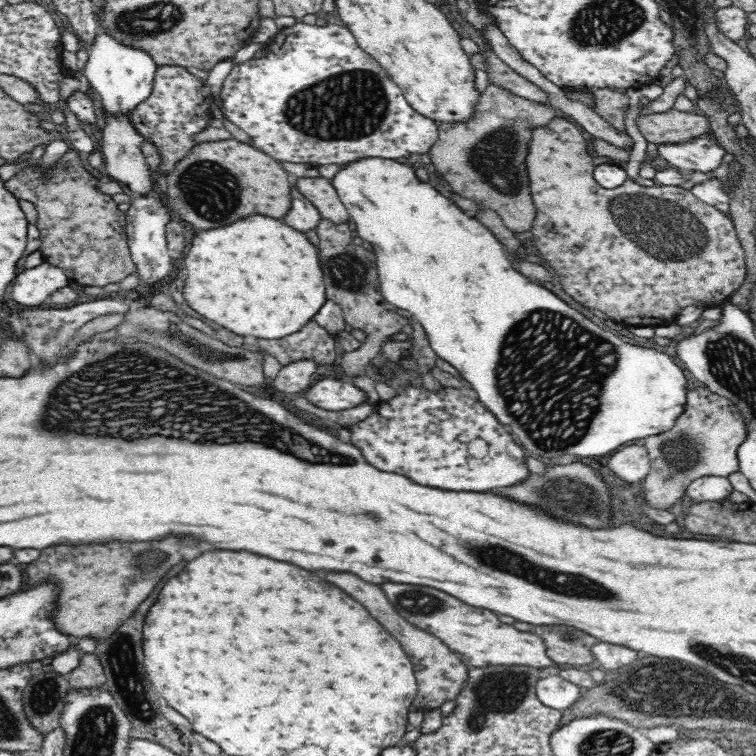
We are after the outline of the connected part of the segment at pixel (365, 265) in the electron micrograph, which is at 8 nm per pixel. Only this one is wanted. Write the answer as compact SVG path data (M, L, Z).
M322 218L322 222L316 226L316 232L320 238L318 254L320 254L322 272L324 272L328 300L336 302L342 308L346 324L350 324L352 328L364 330L368 334L368 340L362 342L362 348L358 352L352 352L352 354L346 352L342 356L342 370L344 370L342 380L352 382L352 378L364 374L366 366L370 364L372 358L378 356L376 352L380 352L384 342L390 342L390 336L402 332L402 328L410 324L410 320L404 316L396 316L398 308L388 304L386 298L382 296L380 276L376 268L376 254L372 252L372 246L368 246L368 242L364 242L356 232L350 230L348 222L336 224Z

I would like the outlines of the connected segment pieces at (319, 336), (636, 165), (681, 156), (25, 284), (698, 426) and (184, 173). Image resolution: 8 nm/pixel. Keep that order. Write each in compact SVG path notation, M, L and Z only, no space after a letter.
M318 322L304 324L300 332L288 334L284 338L276 340L252 340L256 346L260 346L270 356L278 358L282 366L292 364L296 360L314 360L316 366L332 364L336 360L336 344L334 336L324 330Z
M650 84L650 86L638 86L638 88L628 88L626 90L626 96L630 98L630 106L628 106L628 112L626 112L626 134L634 140L634 150L630 154L630 162L628 162L628 168L626 168L626 174L628 174L628 180L638 180L640 178L640 170L642 170L642 164L646 162L648 158L648 142L646 138L642 136L642 132L638 130L636 126L636 118L642 116L642 104L640 104L640 98L648 98L650 102L656 100L658 96L664 94L664 88L662 86L656 86L656 84Z
M694 138L688 144L658 144L660 158L668 160L680 172L716 172L726 156L718 142Z
M44 260L44 264L18 274L12 282L12 300L26 306L38 308L50 294L68 286L68 276L62 268L56 268Z
M706 386L688 388L688 402L674 428L656 436L644 438L644 448L650 456L650 474L644 478L646 504L656 510L668 510L686 496L686 488L702 476L728 478L740 470L738 446L746 440L748 428L744 416L730 400L710 392Z
M238 140L198 144L188 158L180 160L170 176L162 180L162 196L170 210L198 228L230 226L252 214L282 218L292 206L292 184L284 168L268 154Z

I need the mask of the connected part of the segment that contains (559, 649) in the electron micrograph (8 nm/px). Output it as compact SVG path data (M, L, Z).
M516 622L512 624L516 626L516 630L520 632L530 632L536 634L548 652L548 658L554 664L592 664L592 646L598 644L596 638L582 634L574 628L566 628L566 626L534 626L534 624L524 624L524 622Z

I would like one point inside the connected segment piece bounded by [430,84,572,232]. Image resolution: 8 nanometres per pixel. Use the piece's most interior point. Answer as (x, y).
(484, 159)

